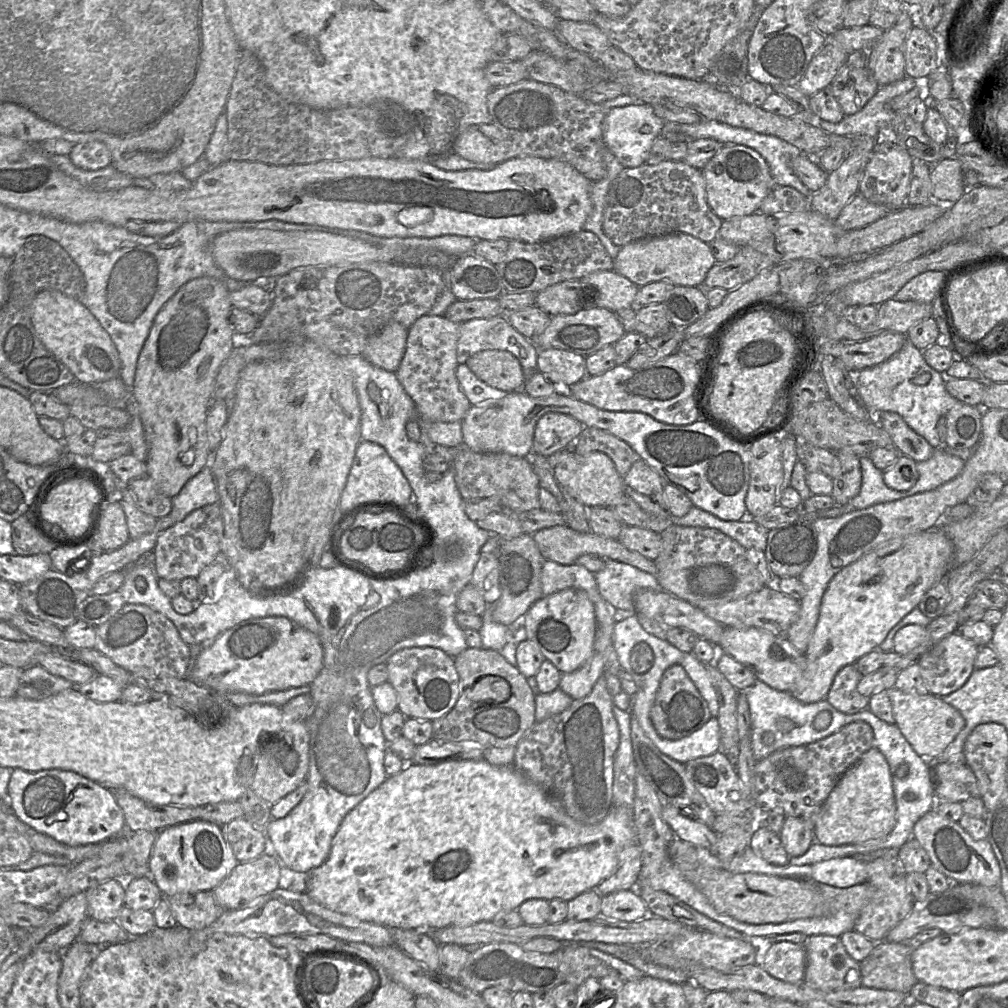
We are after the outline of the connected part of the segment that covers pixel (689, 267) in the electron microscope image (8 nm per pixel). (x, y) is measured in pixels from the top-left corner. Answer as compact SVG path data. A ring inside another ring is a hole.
M674 232L646 237L622 246L614 259L613 270L638 287L657 281L670 282L676 286L702 287L708 271L715 263L708 243L686 233Z

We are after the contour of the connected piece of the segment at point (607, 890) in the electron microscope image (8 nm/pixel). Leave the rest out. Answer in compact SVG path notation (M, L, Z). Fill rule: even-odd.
M636 841L620 852L617 871L596 887L597 892L605 896L621 890L633 890L641 867L641 846Z

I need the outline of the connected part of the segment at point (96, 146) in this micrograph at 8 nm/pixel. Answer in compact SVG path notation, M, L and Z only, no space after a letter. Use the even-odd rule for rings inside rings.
M100 141L77 144L68 155L72 163L85 171L97 171L111 166L111 153Z

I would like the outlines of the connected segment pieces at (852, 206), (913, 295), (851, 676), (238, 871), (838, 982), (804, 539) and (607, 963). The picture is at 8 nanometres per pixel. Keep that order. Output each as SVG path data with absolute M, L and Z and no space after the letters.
M858 192L840 211L834 223L844 232L851 231L877 221L889 211L889 208L868 201Z
M925 271L909 280L893 297L898 301L932 303L939 295L944 271Z
M855 663L838 671L826 696L826 700L844 714L855 714L868 707L870 697L857 691L863 675Z
M264 853L254 860L238 862L212 892L223 909L244 908L279 887L280 870L277 858Z
M809 936L805 943L804 982L823 991L855 989L862 986L860 963L846 951L840 937Z
M812 496L807 500L802 500L800 511L802 516L799 520L790 524L784 524L768 532L765 557L769 569L778 579L799 577L812 561L817 549L815 521L823 519L823 517L819 515L818 509L812 503Z
M574 943L562 947L560 971L564 974L565 982L575 988L590 977L601 979L615 976L626 982L645 975L638 968L610 954Z

